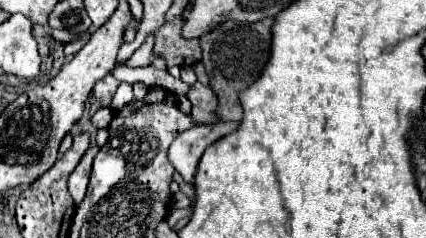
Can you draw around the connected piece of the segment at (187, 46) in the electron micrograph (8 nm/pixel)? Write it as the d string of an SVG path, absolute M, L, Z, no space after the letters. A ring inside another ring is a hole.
M178 16L154 34L154 54L164 56L168 66L194 66L202 58L202 48L198 38L182 38L182 26L186 16Z

